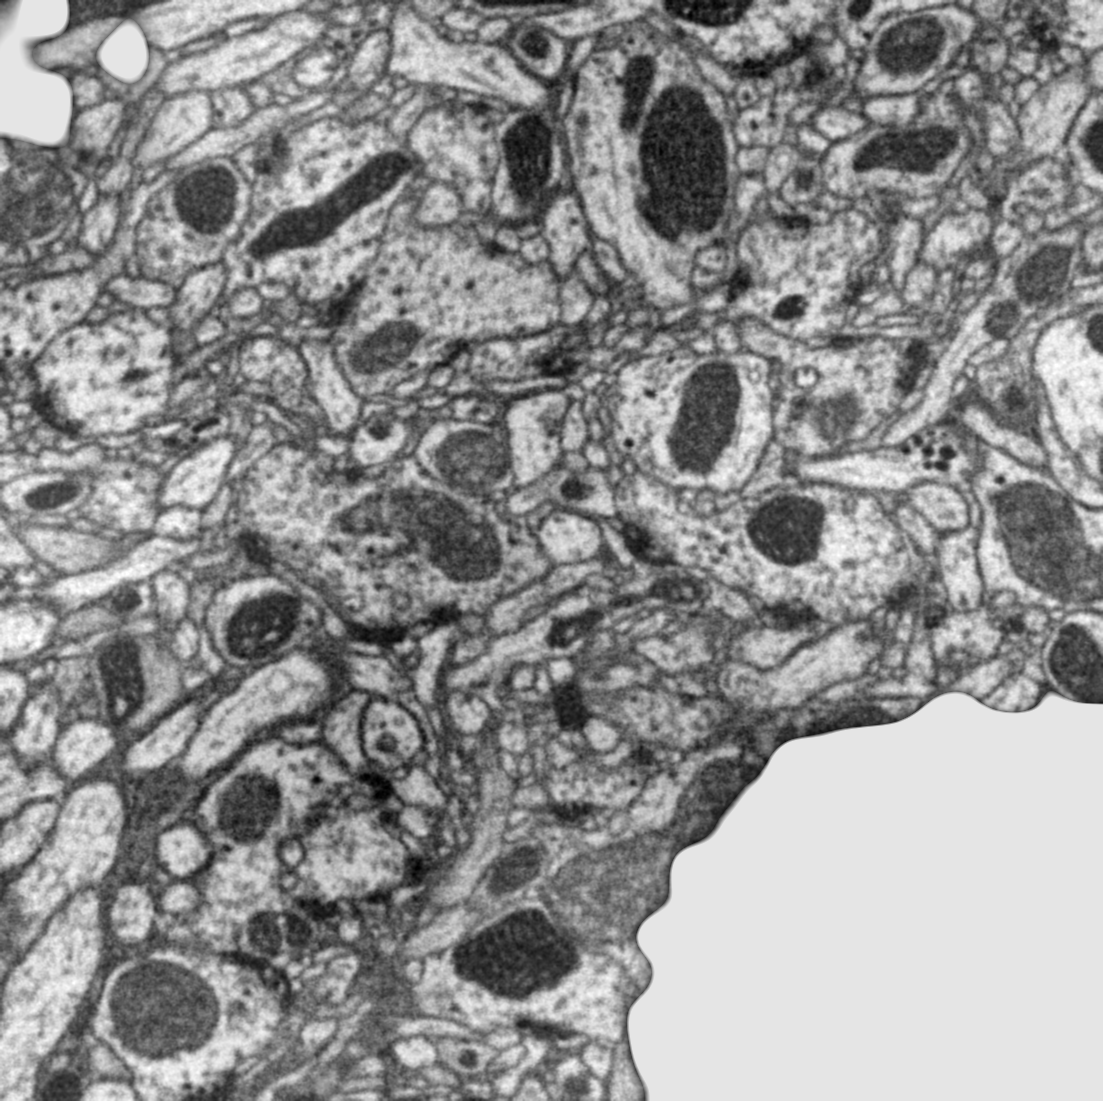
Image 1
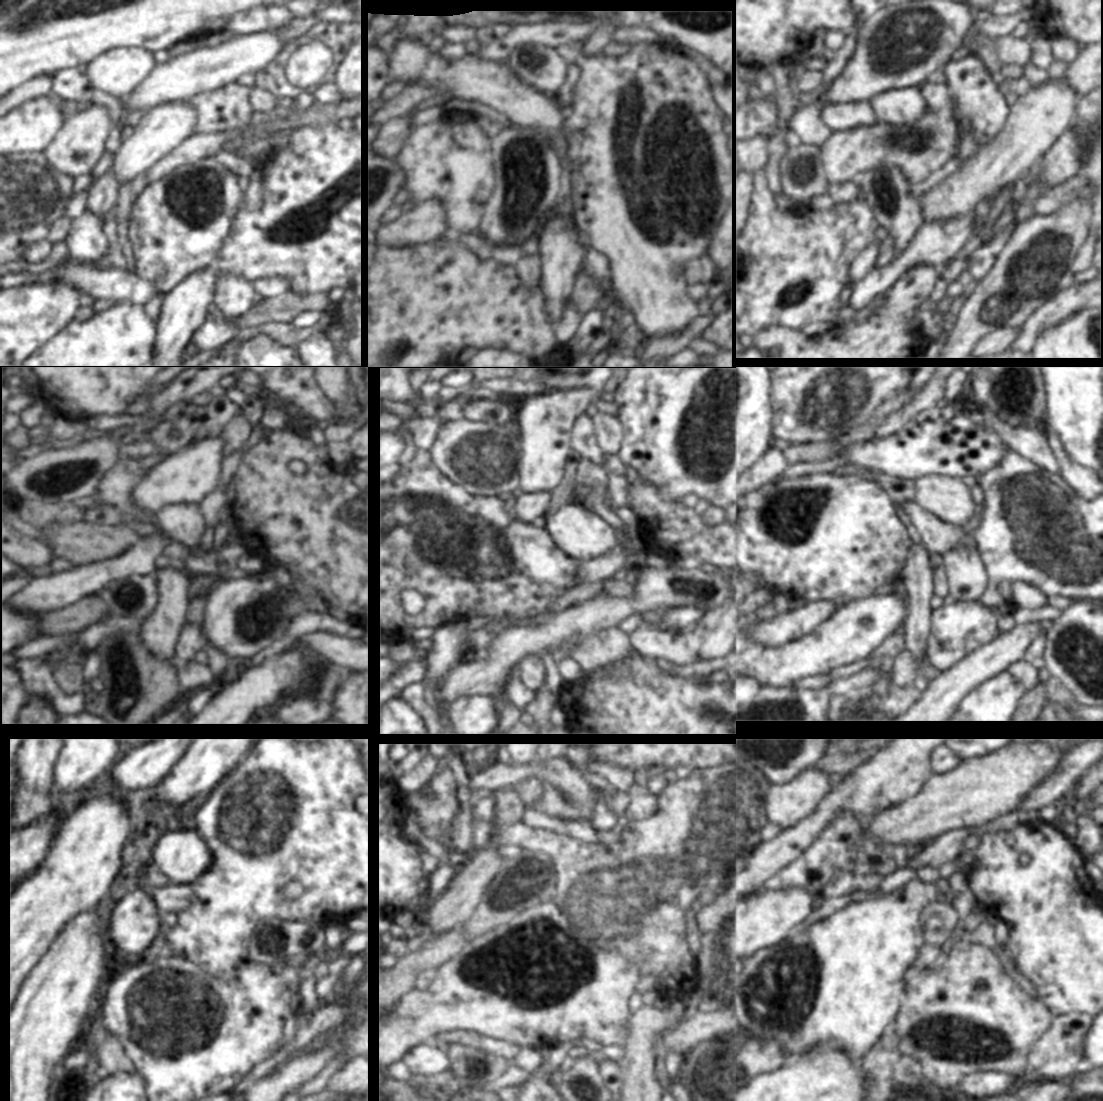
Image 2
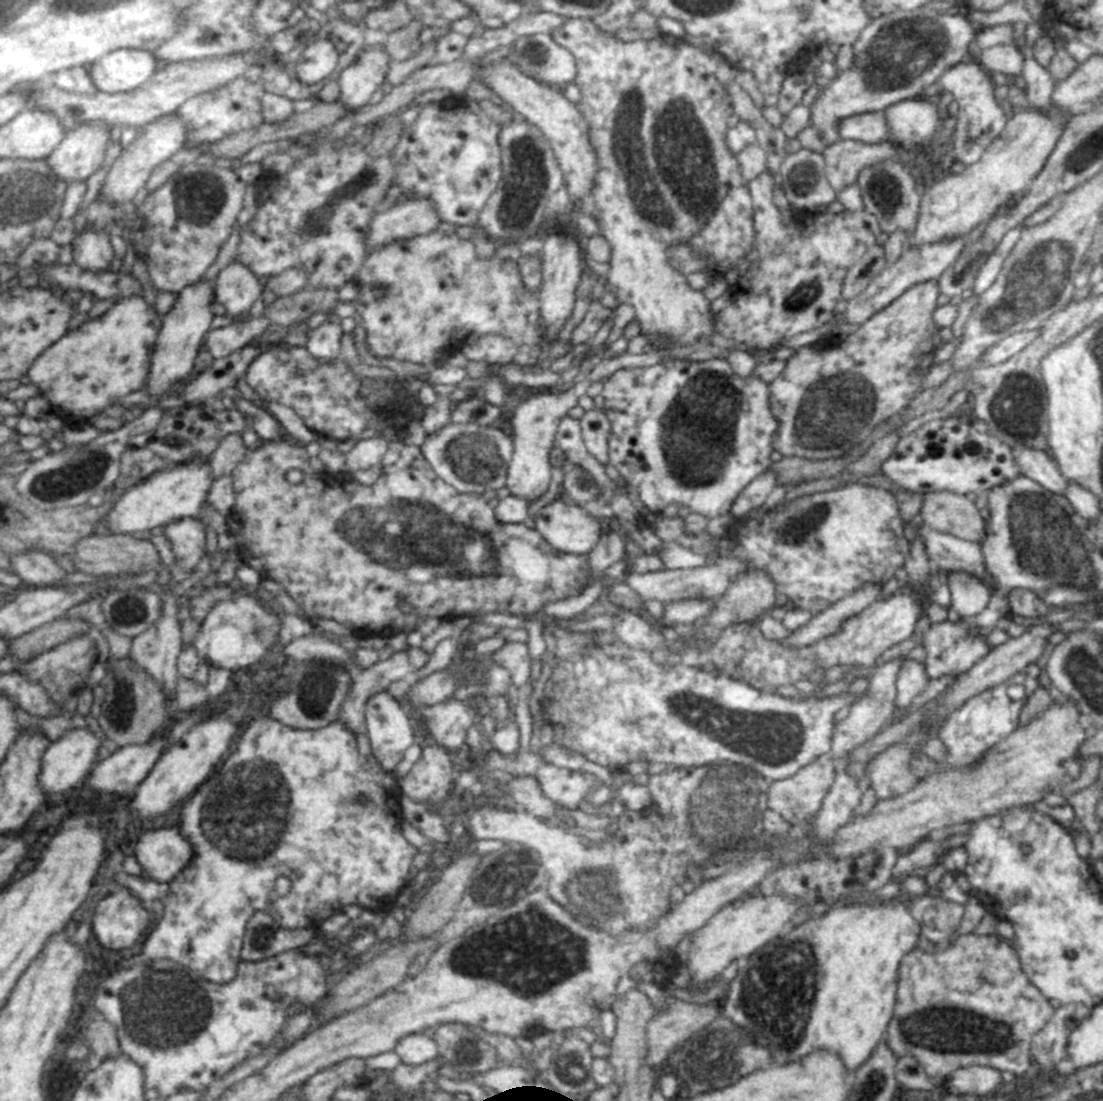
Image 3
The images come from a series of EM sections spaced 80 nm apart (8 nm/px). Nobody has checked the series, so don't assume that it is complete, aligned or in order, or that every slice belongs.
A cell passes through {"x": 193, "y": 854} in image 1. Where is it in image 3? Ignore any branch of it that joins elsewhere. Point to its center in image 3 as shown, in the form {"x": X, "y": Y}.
{"x": 163, "y": 854}

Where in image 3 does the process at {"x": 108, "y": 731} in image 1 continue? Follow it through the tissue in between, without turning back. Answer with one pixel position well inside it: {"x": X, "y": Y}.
{"x": 70, "y": 759}

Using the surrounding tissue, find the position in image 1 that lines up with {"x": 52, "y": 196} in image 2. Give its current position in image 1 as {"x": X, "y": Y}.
{"x": 59, "y": 197}

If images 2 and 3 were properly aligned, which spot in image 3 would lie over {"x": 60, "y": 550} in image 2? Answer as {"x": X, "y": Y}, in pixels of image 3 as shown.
{"x": 58, "y": 561}

